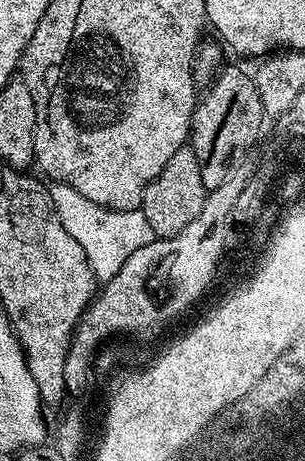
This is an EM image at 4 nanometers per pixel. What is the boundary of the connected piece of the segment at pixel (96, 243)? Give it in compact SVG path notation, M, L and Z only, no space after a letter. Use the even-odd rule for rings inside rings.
M68 184L50 185L53 206L57 210L57 218L61 218L61 226L69 230L69 234L85 250L85 258L89 258L89 266L93 270L96 281L106 282L125 266L129 254L141 250L149 241L156 239L155 231L149 226L149 218L145 218L142 210L113 210L97 206L97 202L89 202L85 194L77 194L73 186Z

